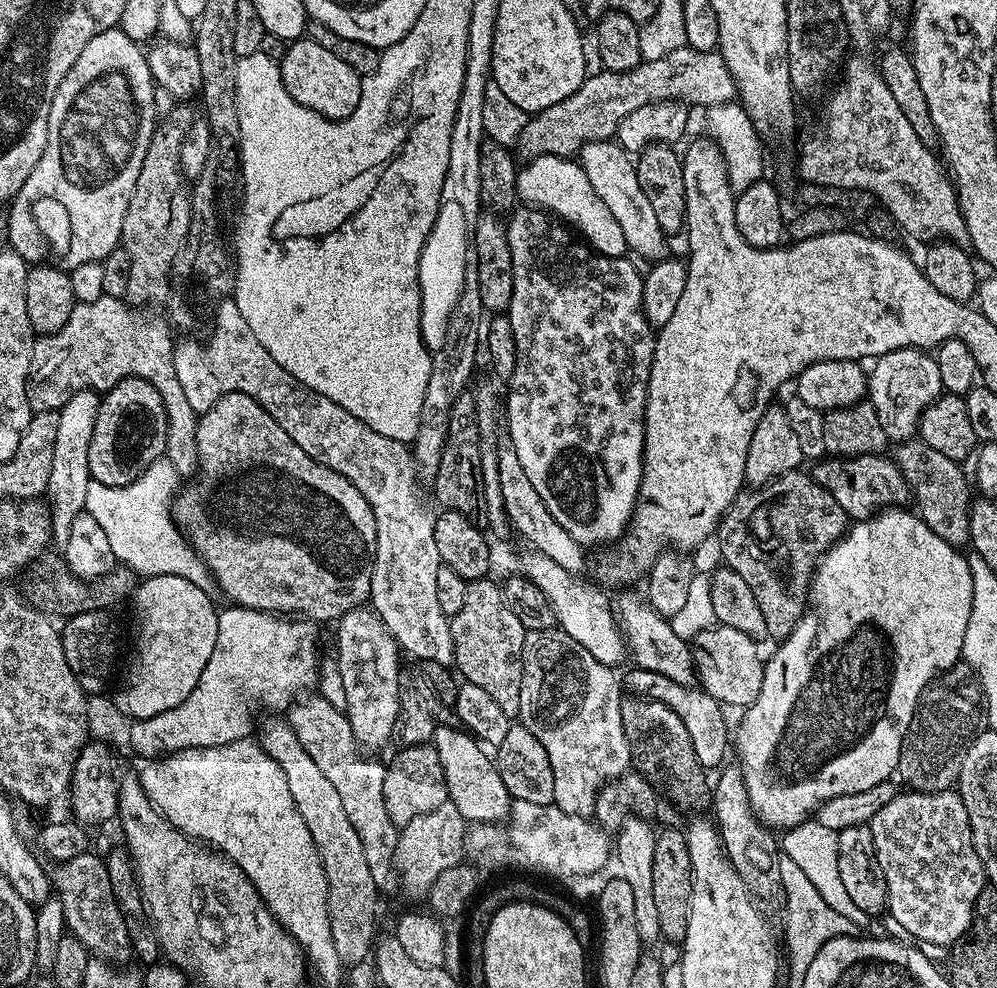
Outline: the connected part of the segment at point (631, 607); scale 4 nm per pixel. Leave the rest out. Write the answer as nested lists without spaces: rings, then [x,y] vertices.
[[[624,590],[620,597],[615,597],[614,611],[618,617],[621,632],[624,634],[627,651],[634,659],[635,667],[654,670],[658,674],[666,674],[670,682],[687,684],[697,683],[696,674],[692,666],[692,650],[689,641],[678,638],[674,634],[671,619],[659,616],[652,605],[636,590]]]

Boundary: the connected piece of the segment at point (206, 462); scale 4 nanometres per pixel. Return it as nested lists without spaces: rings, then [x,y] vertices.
[[[231,392],[218,402],[208,412],[203,413],[196,421],[196,454],[198,467],[194,475],[179,489],[174,497],[177,508],[184,508],[188,504],[188,516],[184,512],[175,513],[174,523],[176,528],[186,537],[189,545],[200,555],[200,559],[208,566],[214,577],[215,583],[229,596],[233,605],[241,608],[256,608],[262,613],[292,614],[288,612],[305,612],[307,619],[312,622],[320,620],[339,621],[350,610],[359,608],[369,603],[372,594],[372,571],[374,570],[374,558],[376,557],[376,519],[374,510],[370,510],[370,502],[342,474],[330,470],[330,466],[322,466],[282,426],[278,426],[275,418],[269,414],[253,396],[247,396],[241,392]]]

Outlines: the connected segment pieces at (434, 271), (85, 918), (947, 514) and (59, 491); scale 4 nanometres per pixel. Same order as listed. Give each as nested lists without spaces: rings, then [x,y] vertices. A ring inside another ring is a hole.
[[[442,200],[438,216],[434,220],[427,242],[423,244],[422,254],[418,260],[419,278],[419,332],[423,344],[429,352],[434,353],[446,342],[450,315],[454,312],[458,298],[461,296],[465,280],[465,266],[470,260],[470,222],[459,204]]]
[[[89,850],[87,852],[83,852],[82,854],[78,854],[74,858],[70,858],[67,862],[61,863],[59,865],[60,868],[57,872],[54,872],[54,888],[58,893],[58,899],[62,902],[62,910],[66,910],[66,922],[68,923],[68,932],[71,935],[76,936],[78,938],[78,942],[82,942],[82,946],[86,946],[86,950],[96,958],[104,962],[113,962],[112,960],[124,960],[127,956],[130,956],[130,945],[128,942],[128,922],[125,917],[123,910],[118,906],[118,902],[114,898],[114,889],[110,887],[110,874],[106,870],[106,866],[104,865],[104,856],[98,854],[95,856],[95,851]]]
[[[919,438],[902,440],[895,445],[894,459],[902,478],[906,480],[906,486],[910,493],[911,503],[914,511],[942,542],[964,546],[968,544],[970,534],[970,510],[968,505],[974,496],[970,491],[970,480],[964,477],[964,472],[959,463],[950,458],[945,458],[943,454],[938,454],[938,450],[926,446]]]
[[[79,392],[58,410],[58,435],[54,441],[54,458],[50,461],[46,501],[48,500],[47,507],[50,509],[50,536],[60,546],[67,542],[74,518],[78,518],[85,511],[87,488],[92,480],[88,465],[90,434],[94,434],[94,422],[98,418],[101,399],[99,392]]]

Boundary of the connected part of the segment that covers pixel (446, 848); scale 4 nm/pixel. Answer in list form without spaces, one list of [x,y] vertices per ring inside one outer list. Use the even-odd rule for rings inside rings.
[[[452,803],[438,806],[438,810],[430,810],[430,814],[418,814],[414,822],[399,829],[396,837],[396,875],[400,877],[400,888],[412,896],[427,897],[430,886],[434,886],[438,874],[450,870],[450,866],[461,863],[465,859],[464,833],[466,822],[462,814]]]

